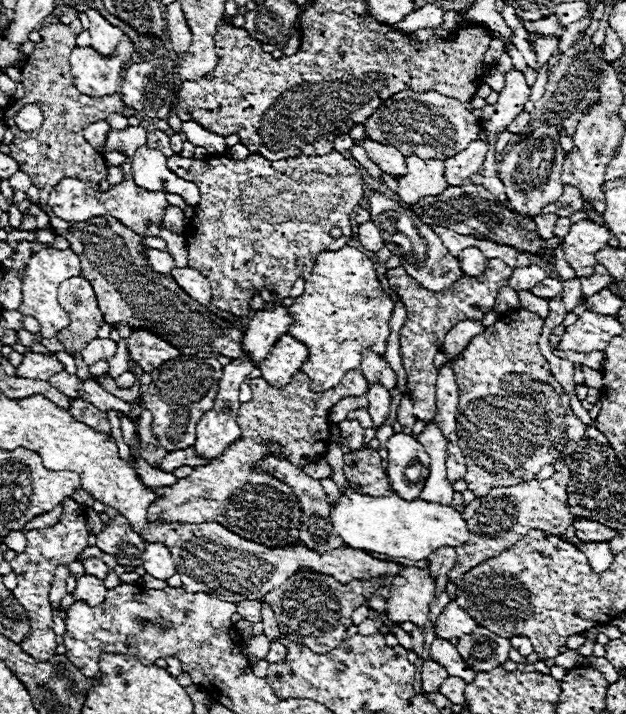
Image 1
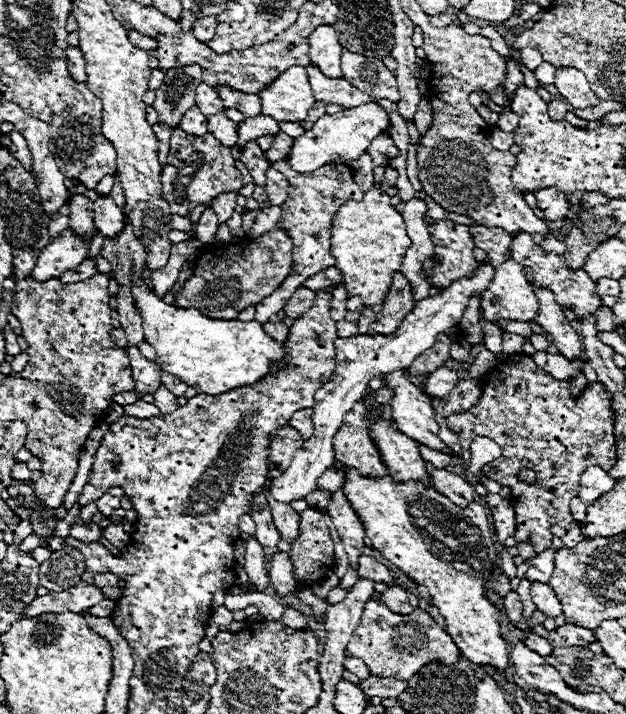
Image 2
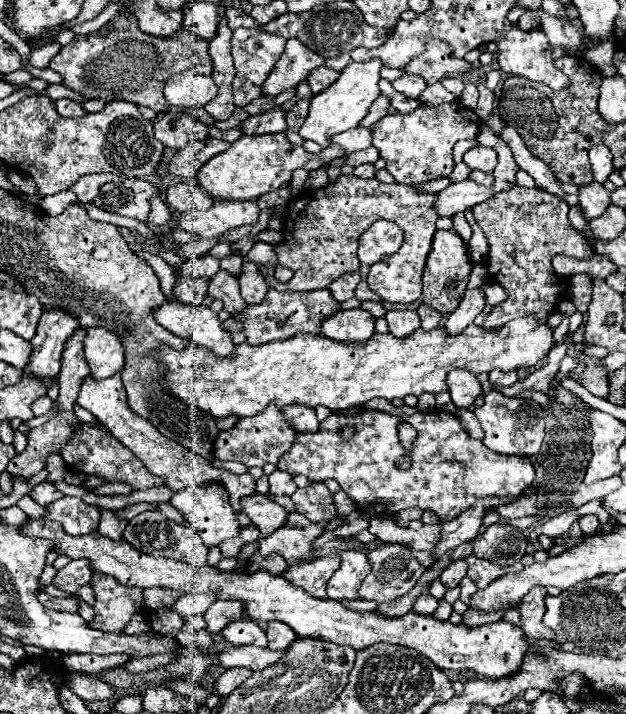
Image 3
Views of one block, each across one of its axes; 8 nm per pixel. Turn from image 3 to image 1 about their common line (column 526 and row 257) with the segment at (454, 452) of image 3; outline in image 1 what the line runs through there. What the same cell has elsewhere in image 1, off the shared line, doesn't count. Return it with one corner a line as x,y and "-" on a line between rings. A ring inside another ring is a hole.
476,246
464,248
460,252
458,260
460,260
460,266
462,266
466,276
480,276
484,272
484,268
486,268
486,258

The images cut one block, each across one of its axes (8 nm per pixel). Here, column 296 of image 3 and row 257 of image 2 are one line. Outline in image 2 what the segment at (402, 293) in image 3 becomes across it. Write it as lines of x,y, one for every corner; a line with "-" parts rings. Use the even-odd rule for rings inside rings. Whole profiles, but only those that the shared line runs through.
272,228
258,238
244,238
232,244
204,246
192,276
176,292
178,308
198,308
204,316
216,320
234,320
244,308
256,306
270,296
290,274
292,268
292,238
286,230

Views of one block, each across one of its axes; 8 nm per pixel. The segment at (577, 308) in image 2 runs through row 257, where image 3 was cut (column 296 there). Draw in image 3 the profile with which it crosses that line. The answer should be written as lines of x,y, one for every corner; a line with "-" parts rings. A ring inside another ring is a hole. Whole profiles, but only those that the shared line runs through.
292,512
284,526
274,530
270,536
258,538
258,554
266,556
270,552
278,552
286,558
288,564
296,564
308,554
312,540
320,536
328,524
330,520
306,522
304,514

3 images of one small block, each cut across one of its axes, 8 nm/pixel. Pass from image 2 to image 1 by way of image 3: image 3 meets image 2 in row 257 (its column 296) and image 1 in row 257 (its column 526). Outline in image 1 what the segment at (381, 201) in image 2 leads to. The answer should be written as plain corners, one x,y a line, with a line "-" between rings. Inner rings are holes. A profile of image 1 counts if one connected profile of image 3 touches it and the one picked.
352,246
318,254
314,272
304,284
304,294
288,308
294,318
288,334
308,346
308,362
300,372
310,378
312,392
338,386
348,370
358,368
362,350
368,348
382,356
386,352
394,302
380,286
373,264

